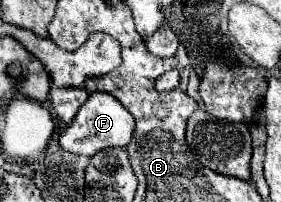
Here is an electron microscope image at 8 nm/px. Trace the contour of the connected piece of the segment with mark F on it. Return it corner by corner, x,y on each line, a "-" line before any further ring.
96,91
80,107
74,121
60,135
60,147
76,155
94,155
106,147
126,147
134,133
134,117
120,105
120,101
108,93

